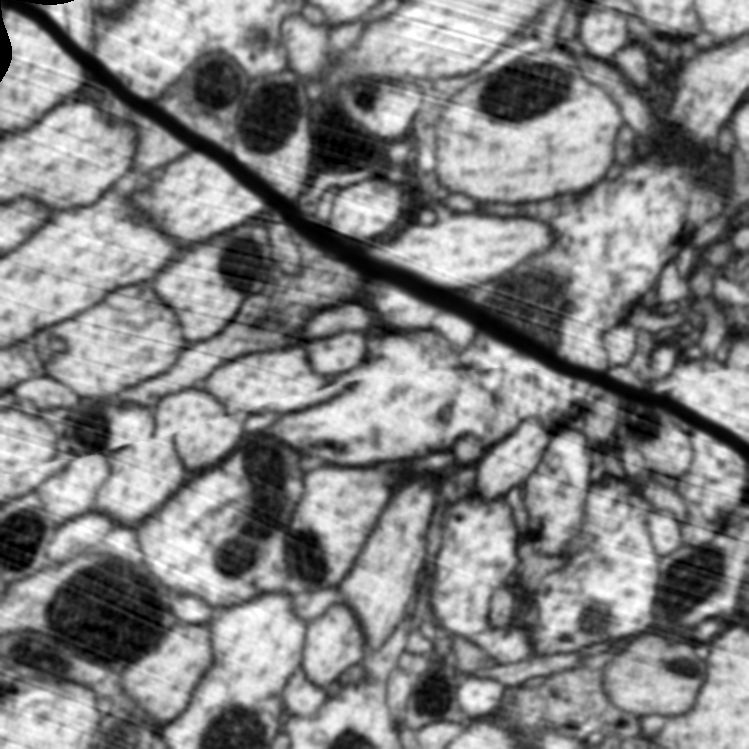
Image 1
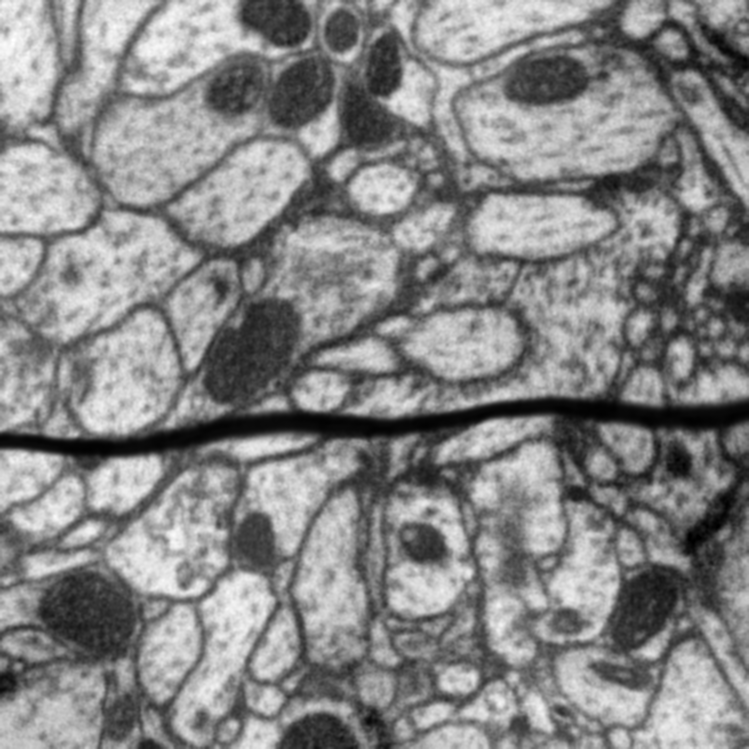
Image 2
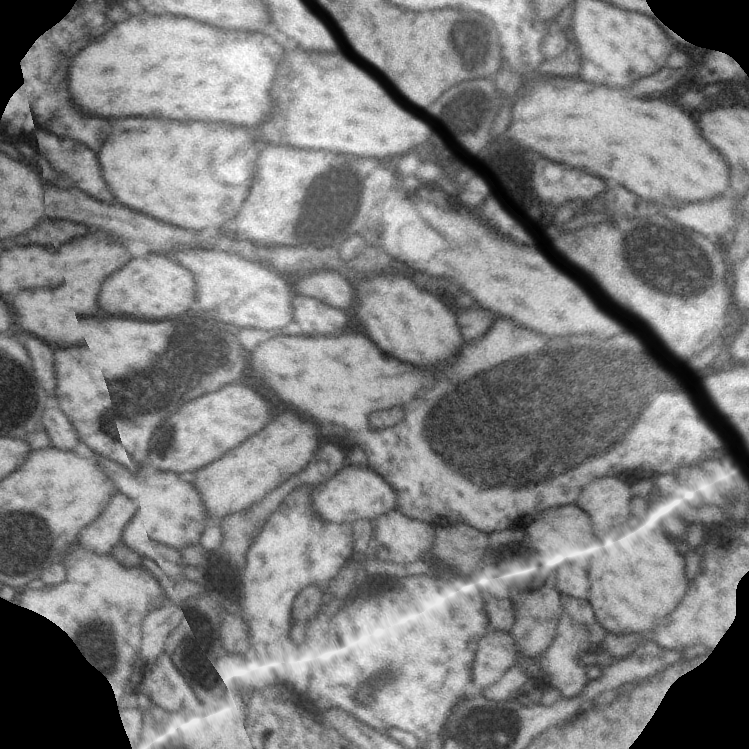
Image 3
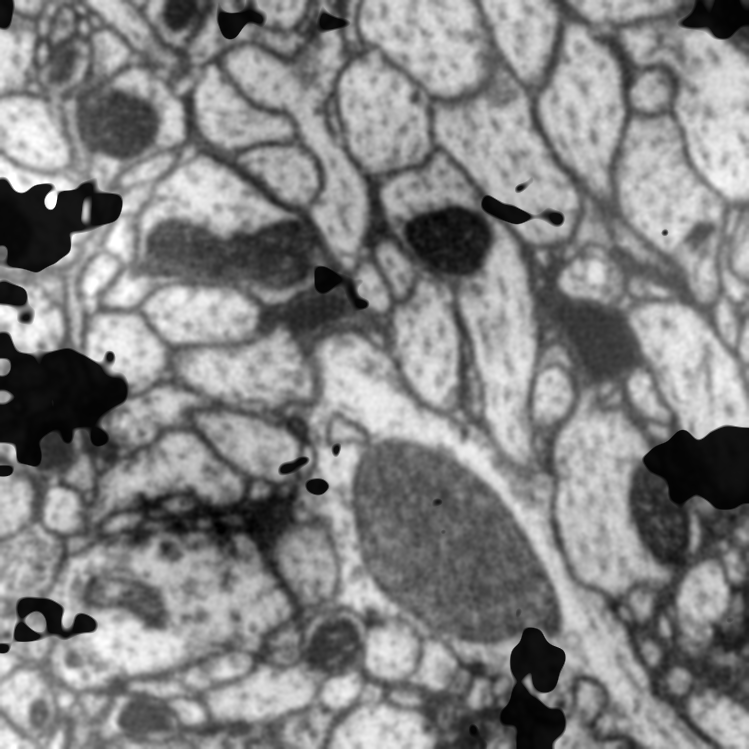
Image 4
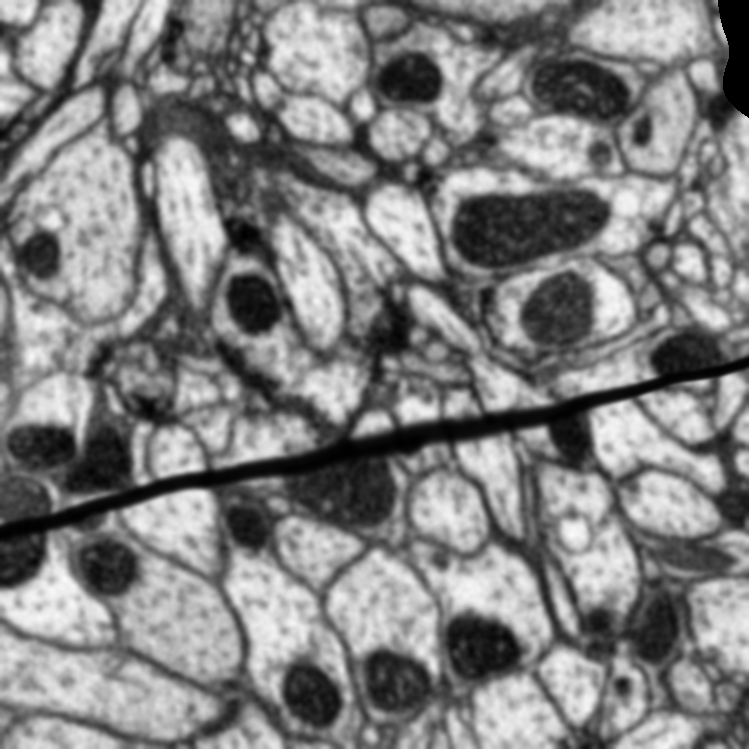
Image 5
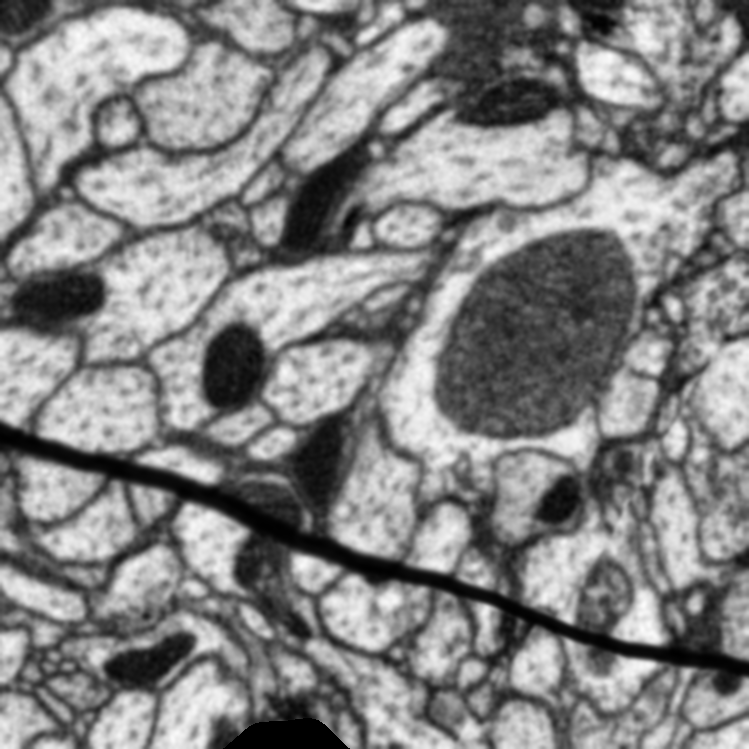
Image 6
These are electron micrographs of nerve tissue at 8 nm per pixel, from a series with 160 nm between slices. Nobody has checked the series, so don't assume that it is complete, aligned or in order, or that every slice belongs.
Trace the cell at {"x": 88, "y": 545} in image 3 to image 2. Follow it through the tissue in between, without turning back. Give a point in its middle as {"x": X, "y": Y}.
{"x": 268, "y": 701}

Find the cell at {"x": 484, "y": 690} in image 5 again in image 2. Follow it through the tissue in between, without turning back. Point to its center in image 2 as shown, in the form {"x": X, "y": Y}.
{"x": 15, "y": 457}

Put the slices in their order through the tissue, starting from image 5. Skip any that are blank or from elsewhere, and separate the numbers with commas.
5, 2, 1, 3, 4, 6

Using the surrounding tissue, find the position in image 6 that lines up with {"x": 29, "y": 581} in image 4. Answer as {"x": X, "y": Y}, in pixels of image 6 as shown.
{"x": 587, "y": 704}

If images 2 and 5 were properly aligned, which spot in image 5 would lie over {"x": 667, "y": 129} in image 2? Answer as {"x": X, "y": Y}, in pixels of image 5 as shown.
{"x": 90, "y": 155}

